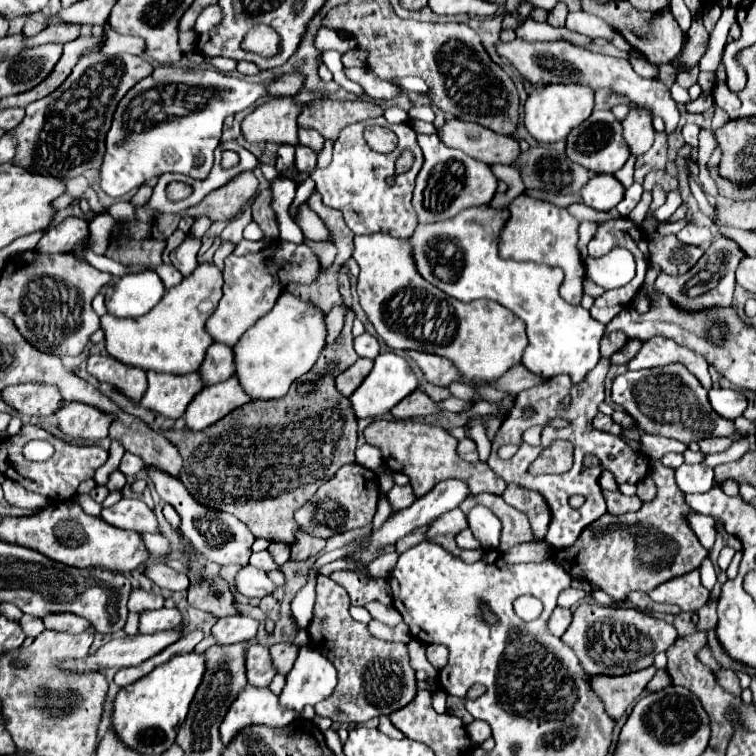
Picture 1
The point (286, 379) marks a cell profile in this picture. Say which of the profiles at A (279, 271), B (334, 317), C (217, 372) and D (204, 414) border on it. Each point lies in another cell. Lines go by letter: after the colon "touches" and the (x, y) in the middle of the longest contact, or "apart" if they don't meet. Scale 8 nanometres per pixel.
A: touches (260, 318)
B: touches (325, 329)
C: touches (233, 360)
D: touches (241, 387)

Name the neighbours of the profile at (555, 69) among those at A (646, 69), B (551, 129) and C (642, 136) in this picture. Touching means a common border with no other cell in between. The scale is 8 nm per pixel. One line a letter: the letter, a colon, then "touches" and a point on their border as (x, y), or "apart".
A: touches (636, 72)
B: touches (572, 83)
C: touches (643, 107)

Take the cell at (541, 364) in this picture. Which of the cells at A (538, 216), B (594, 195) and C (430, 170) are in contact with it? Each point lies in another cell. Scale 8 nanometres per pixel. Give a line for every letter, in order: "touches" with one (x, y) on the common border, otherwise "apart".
A: touches (533, 262)
B: apart
C: touches (455, 215)

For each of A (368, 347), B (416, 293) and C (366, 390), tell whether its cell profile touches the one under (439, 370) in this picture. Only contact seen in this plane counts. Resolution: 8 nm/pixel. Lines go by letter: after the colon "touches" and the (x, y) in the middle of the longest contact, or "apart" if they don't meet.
A: apart
B: touches (439, 356)
C: touches (408, 359)

